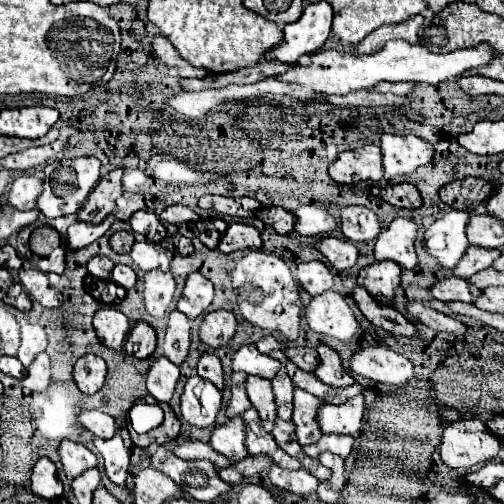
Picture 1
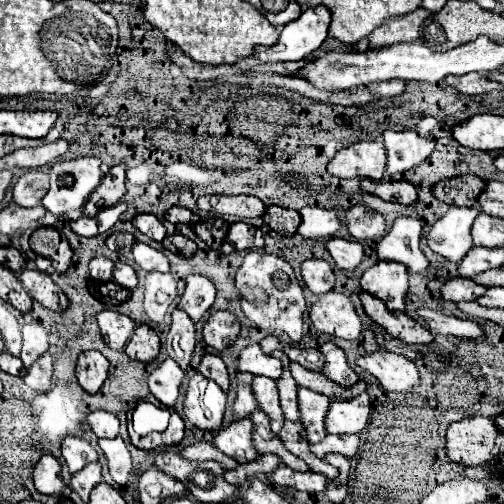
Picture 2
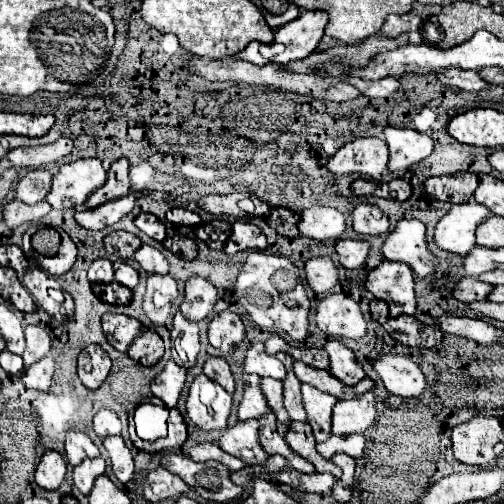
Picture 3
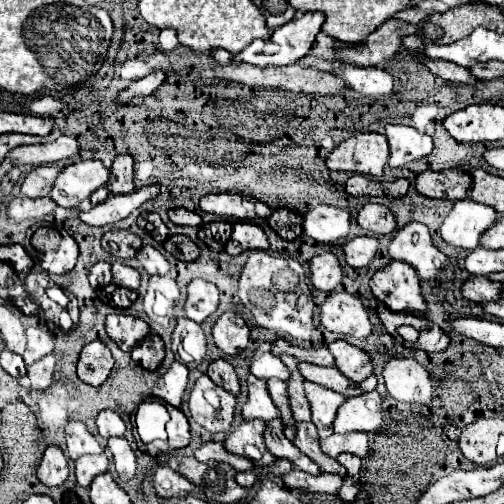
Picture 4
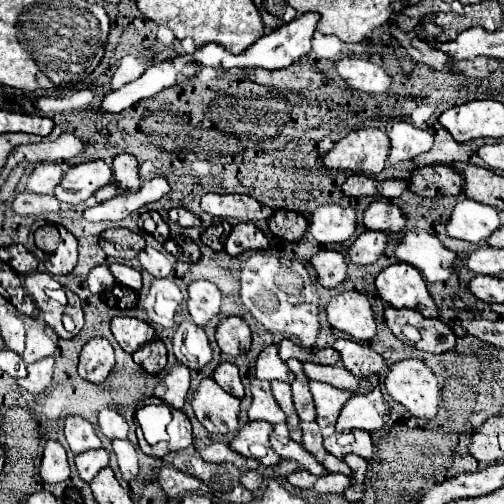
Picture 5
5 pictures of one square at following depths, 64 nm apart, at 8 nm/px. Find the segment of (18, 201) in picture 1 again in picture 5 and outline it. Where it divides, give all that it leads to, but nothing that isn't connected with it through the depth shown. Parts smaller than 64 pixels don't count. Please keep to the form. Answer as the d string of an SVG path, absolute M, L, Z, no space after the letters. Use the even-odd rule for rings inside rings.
M46 162L46 164L38 164L32 174L28 176L26 182L26 192L32 194L52 194L52 188L56 188L56 184L60 182L60 176L64 174L60 164L54 162Z

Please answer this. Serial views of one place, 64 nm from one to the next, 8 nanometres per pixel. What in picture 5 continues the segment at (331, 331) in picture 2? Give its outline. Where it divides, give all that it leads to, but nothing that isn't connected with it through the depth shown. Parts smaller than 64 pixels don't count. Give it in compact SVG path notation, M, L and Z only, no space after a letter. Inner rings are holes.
M356 290L336 294L326 306L328 324L354 340L366 342L376 332L372 302L366 294Z

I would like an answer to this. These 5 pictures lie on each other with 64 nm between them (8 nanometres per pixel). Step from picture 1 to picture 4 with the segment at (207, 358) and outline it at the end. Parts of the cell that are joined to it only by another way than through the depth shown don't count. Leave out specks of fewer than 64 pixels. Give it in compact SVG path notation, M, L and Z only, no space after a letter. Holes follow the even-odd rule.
M218 358L218 360L212 360L210 366L208 366L208 376L218 384L222 386L224 390L232 392L234 396L238 396L240 392L240 384L238 384L238 378L236 378L236 372L234 372L234 366L228 364L226 360Z

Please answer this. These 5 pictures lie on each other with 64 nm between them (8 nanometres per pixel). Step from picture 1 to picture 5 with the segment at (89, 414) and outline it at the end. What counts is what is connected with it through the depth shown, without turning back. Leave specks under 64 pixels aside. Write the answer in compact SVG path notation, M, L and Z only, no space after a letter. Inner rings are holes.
M110 408L102 410L98 414L98 424L100 424L102 434L106 438L110 438L110 440L126 438L126 434L128 434L128 424L126 424L126 420L116 410L110 410Z

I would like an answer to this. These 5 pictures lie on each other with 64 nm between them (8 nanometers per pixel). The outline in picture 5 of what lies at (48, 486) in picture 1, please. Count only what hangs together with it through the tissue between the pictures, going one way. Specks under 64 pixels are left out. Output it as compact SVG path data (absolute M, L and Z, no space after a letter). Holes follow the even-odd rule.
M50 440L44 448L44 458L40 464L40 476L46 484L58 484L70 476L70 464L62 444Z

